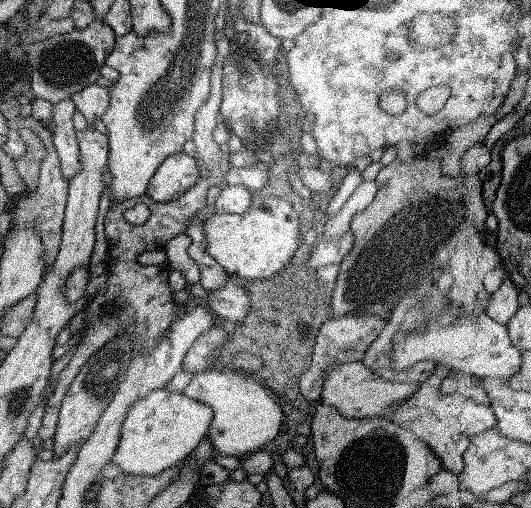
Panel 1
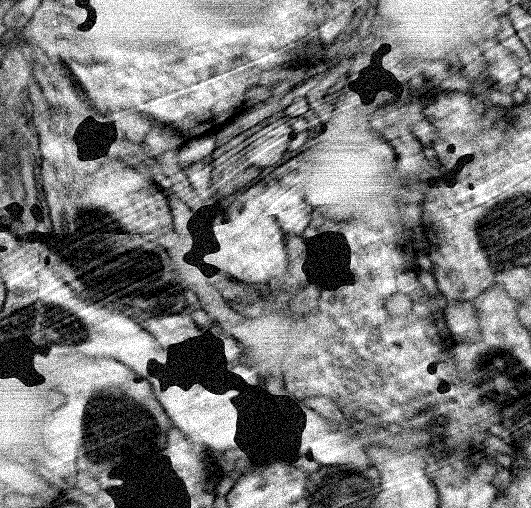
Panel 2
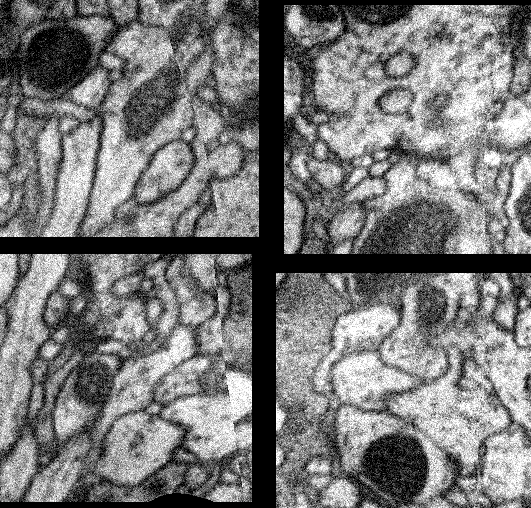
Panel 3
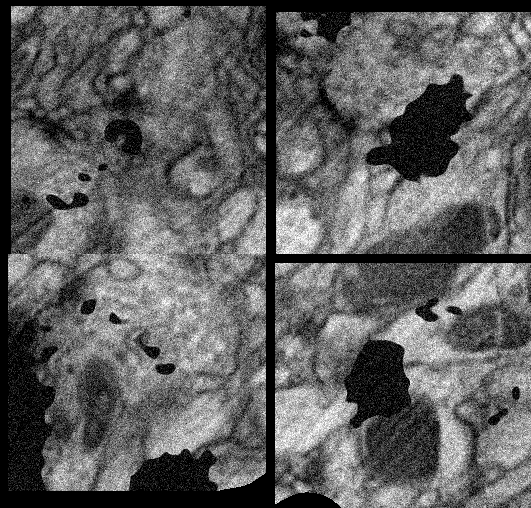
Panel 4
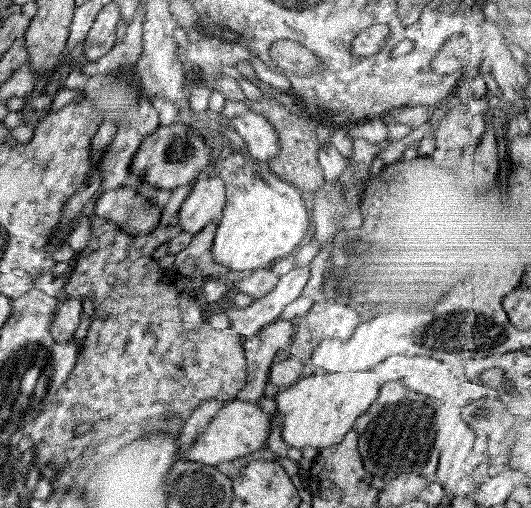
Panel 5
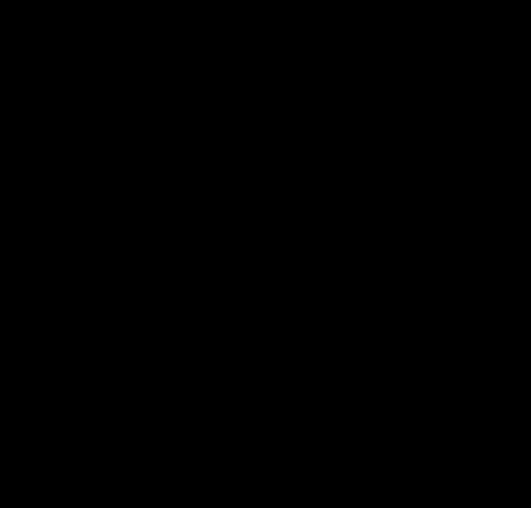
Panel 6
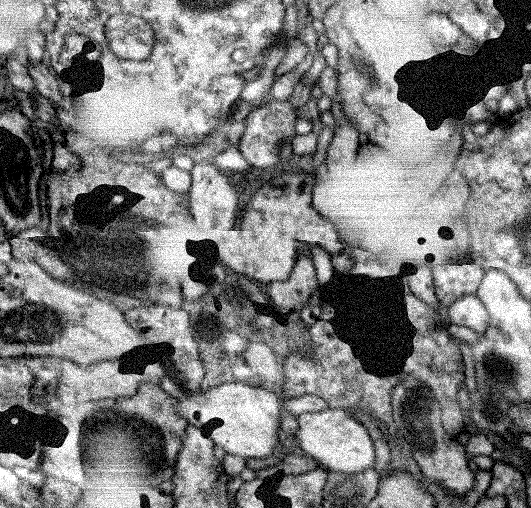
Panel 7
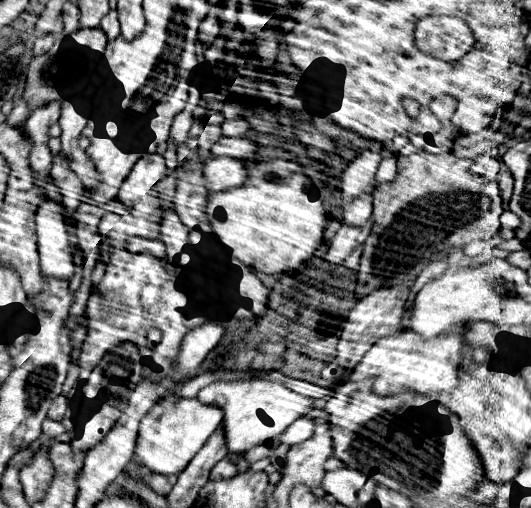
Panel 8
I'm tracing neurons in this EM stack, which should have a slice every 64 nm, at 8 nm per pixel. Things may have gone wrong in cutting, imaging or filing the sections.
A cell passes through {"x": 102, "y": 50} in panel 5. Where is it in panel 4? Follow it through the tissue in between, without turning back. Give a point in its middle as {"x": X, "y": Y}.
{"x": 126, "y": 46}

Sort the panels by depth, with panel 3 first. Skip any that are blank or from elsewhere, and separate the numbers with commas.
3, 1, 8, 7, 4, 2, 5

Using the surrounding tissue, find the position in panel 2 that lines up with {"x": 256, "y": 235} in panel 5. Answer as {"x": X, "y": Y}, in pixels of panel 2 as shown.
{"x": 244, "y": 248}

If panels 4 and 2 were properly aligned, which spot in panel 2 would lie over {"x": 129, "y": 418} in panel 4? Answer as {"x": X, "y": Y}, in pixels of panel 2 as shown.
{"x": 394, "y": 433}

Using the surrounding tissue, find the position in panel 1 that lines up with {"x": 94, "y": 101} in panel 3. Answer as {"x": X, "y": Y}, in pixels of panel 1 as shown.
{"x": 100, "y": 107}

